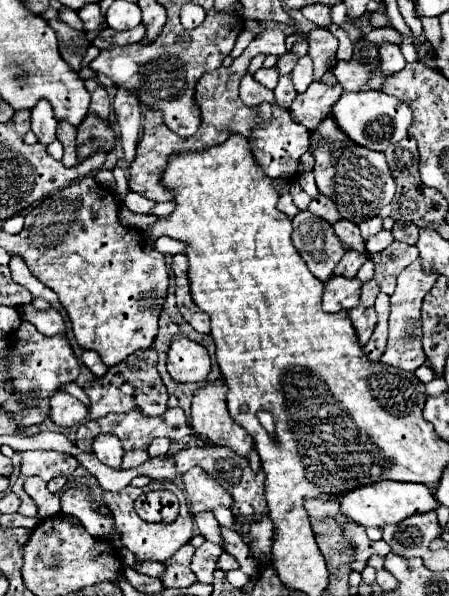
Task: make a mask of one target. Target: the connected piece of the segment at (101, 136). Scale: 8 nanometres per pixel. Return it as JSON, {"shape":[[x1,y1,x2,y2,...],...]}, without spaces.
{"shape":[[89,114,83,124,77,130,77,158,79,162,87,160,87,156,103,150,103,152,111,152,115,148,115,132,113,128,103,122,99,116]]}

